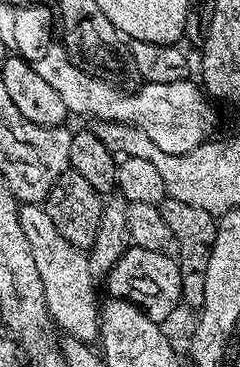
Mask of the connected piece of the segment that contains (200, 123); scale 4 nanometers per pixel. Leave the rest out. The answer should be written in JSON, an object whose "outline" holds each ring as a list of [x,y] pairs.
{"outline":[[[53,44],[46,55],[33,65],[37,76],[43,77],[57,91],[57,96],[61,96],[61,100],[65,100],[65,108],[72,115],[84,114],[85,117],[95,118],[94,120],[99,122],[123,122],[127,126],[135,126],[141,132],[145,132],[145,136],[149,136],[149,140],[153,140],[153,144],[157,144],[157,148],[161,148],[161,152],[169,152],[170,154],[193,152],[193,148],[197,148],[202,142],[208,141],[214,135],[211,133],[214,132],[215,125],[219,122],[219,114],[215,111],[216,103],[208,97],[202,85],[195,83],[194,86],[187,78],[182,78],[176,82],[143,82],[140,85],[140,90],[135,90],[132,94],[122,94],[113,83],[107,82],[111,80],[82,70],[69,57],[67,49],[61,44]]]}

